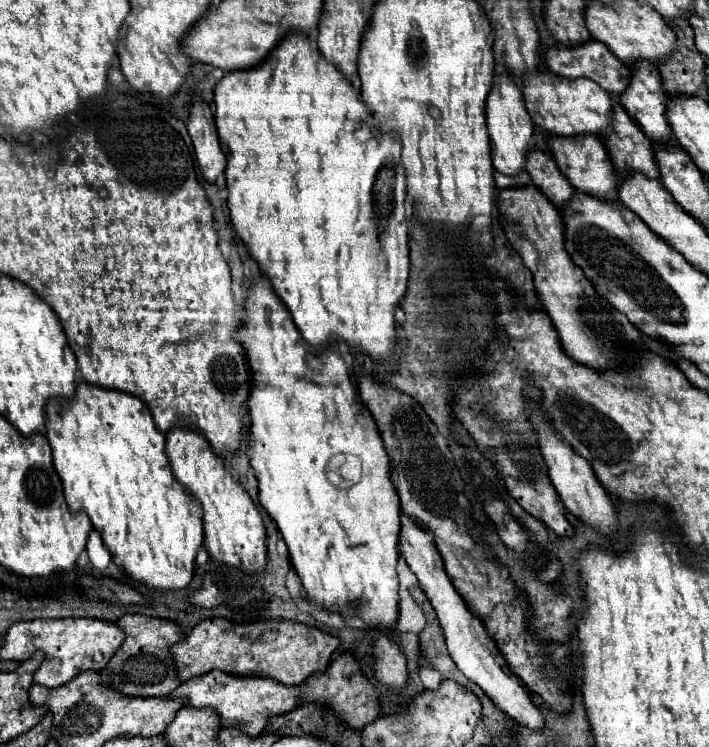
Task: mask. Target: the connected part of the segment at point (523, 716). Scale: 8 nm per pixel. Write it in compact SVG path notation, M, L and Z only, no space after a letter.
M401 514L399 550L405 556L411 572L417 576L423 592L427 594L427 598L431 600L431 604L433 604L433 608L439 616L441 628L445 632L449 654L451 654L453 662L457 664L457 668L469 680L479 684L483 688L483 692L493 700L493 704L499 710L503 710L511 720L515 720L517 724L523 724L525 728L531 728L531 730L543 730L545 728L545 718L543 718L541 710L533 704L529 690L525 688L525 684L517 676L511 674L505 658L501 656L495 640L485 630L483 622L477 616L471 614L465 600L453 588L453 582L443 568L443 558L437 552L437 548L433 546L433 534L429 534L427 530L421 530L421 526L417 526L413 522L413 518Z

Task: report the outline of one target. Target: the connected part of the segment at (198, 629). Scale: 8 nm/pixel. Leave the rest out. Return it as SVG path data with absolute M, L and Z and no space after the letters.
M213 618L199 622L181 644L175 644L171 648L171 652L177 658L175 662L181 682L217 668L235 676L265 676L285 686L299 686L311 674L327 668L327 662L331 662L331 654L339 648L339 644L339 638L321 632L319 628L305 626L301 622L265 620L251 624L235 624L225 618Z

